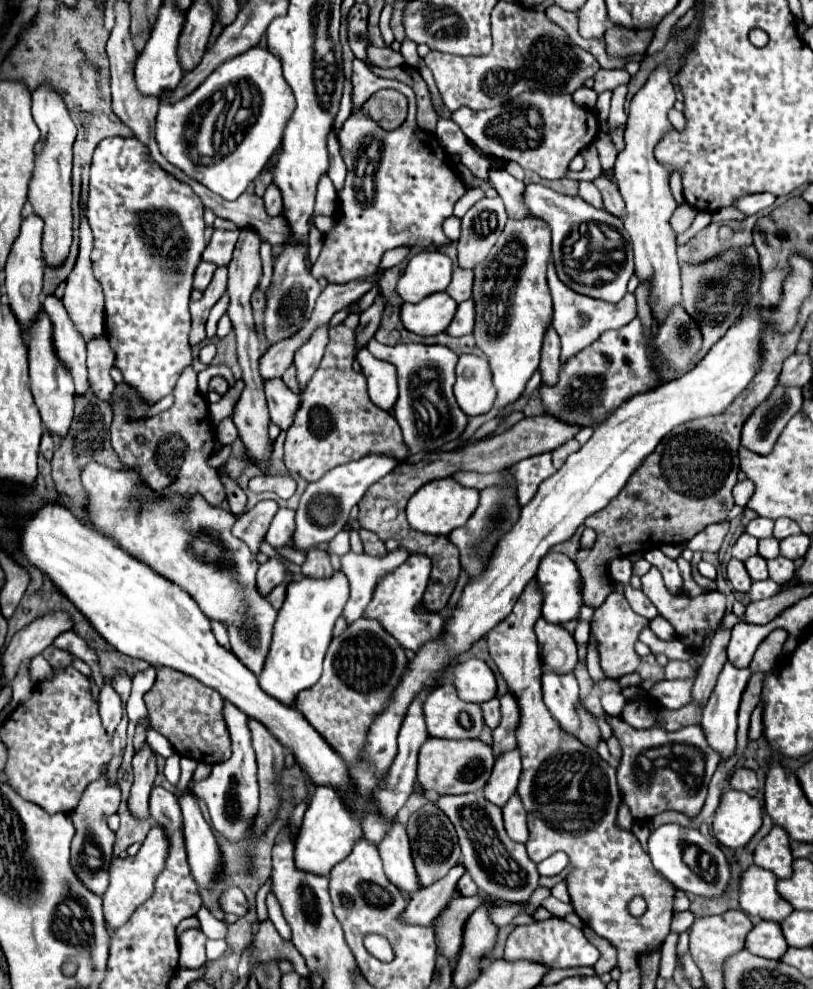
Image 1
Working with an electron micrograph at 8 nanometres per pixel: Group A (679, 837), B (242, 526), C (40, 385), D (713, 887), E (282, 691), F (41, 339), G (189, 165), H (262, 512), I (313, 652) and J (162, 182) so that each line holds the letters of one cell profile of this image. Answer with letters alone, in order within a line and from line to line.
A D
B H
C F
E I
G
J

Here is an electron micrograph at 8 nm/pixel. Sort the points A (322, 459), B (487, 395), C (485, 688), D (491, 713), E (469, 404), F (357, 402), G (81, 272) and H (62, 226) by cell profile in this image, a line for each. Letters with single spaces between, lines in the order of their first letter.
A F
B E
C
D
G
H

